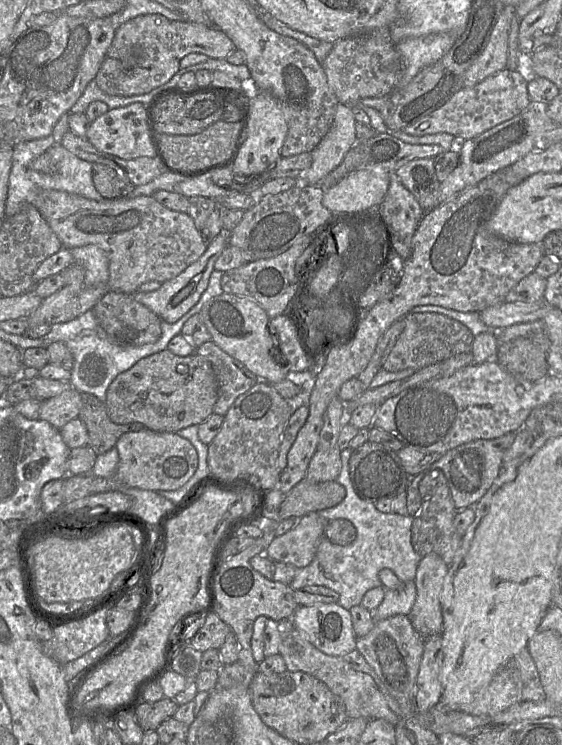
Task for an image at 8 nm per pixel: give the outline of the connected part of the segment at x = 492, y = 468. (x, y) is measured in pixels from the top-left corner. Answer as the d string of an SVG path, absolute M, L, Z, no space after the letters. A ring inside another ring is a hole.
M509 432L495 439L478 439L443 454L441 458L430 467L416 475L409 477L407 488L407 510L408 515L418 516L422 506L422 498L419 486L421 481L432 471L440 470L446 477L448 487L457 510L474 507L475 504L486 494L493 485L501 471L501 464L507 450L512 446L516 437L516 432Z

